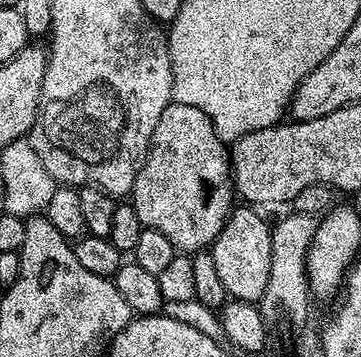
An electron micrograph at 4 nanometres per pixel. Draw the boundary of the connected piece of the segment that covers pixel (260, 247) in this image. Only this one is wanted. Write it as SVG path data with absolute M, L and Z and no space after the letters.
M249 204L238 205L229 211L229 218L223 224L223 232L214 240L211 253L219 281L227 288L230 299L254 304L262 301L271 273L271 244L271 226L265 223L261 212Z

